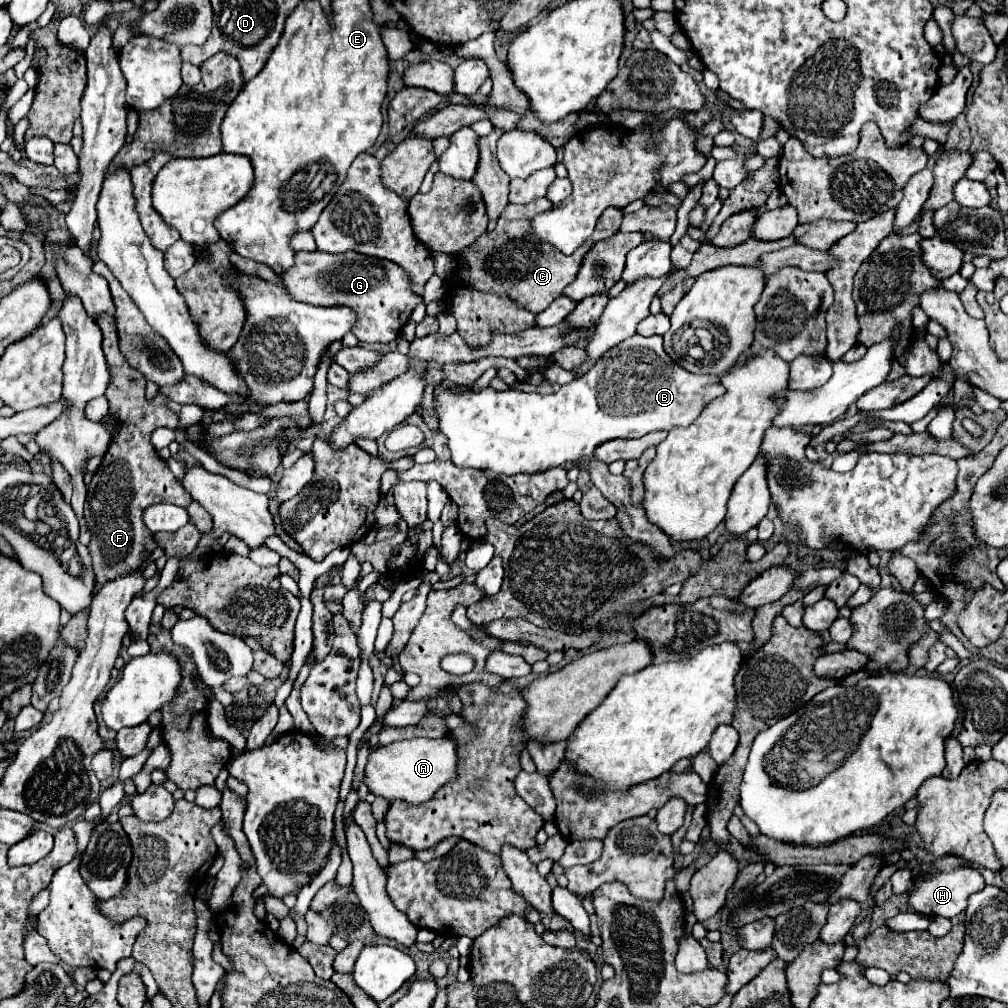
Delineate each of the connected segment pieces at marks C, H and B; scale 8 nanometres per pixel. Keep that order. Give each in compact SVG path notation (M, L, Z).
M607 208L603 212L603 218L599 220L599 226L595 228L595 234L591 236L591 242L585 242L575 254L565 256L563 252L555 250L555 246L533 238L529 232L529 220L505 220L497 222L493 232L483 232L465 252L459 252L457 260L467 260L471 270L469 274L463 274L457 270L457 280L463 286L471 286L475 290L483 292L495 292L495 294L509 294L515 302L527 306L531 312L543 312L555 298L559 298L565 290L565 286L577 278L583 256L601 240L611 238L615 232L619 232L623 220L621 208Z
M963 868L963 870L955 870L955 872L947 872L947 874L945 872L927 874L927 876L915 880L915 888L909 894L909 906L925 916L949 916L949 918L953 918L965 910L967 898L973 892L983 890L983 886L985 886L985 880L975 868Z
M635 334L605 352L587 374L571 384L561 386L559 392L537 394L517 388L509 388L505 392L495 392L493 388L485 388L481 392L443 392L435 398L435 410L439 414L439 428L449 438L449 448L453 454L451 460L457 466L491 470L507 476L519 472L535 474L581 456L589 458L593 456L595 446L613 438L641 438L655 430L689 426L711 398L723 394L723 386L719 386L717 380L717 376L695 376L675 364L663 350L661 336L645 338Z

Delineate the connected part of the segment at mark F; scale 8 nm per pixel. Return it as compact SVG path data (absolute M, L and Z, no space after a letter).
M103 314L97 324L103 332L105 358L113 376L105 396L109 400L109 410L119 410L119 418L123 418L123 430L111 440L101 468L95 472L91 484L87 486L89 492L85 500L85 518L91 528L89 552L99 582L95 590L99 590L103 582L139 568L145 560L143 552L153 552L157 548L155 536L143 522L143 512L147 506L166 502L187 508L192 502L191 494L175 480L165 460L149 442L149 436L155 428L177 428L179 416L171 408L159 406L157 402L145 398L147 378L137 368L133 368L119 350L115 318L107 318L107 314Z

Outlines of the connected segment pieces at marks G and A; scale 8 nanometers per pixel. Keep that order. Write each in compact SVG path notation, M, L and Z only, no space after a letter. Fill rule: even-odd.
M297 252L295 264L281 278L287 286L287 294L291 294L295 300L303 300L315 306L345 304L353 308L359 314L359 320L351 332L361 342L393 342L415 306L423 302L423 298L411 290L409 274L401 266L391 260L381 260L357 252Z
M443 736L437 740L413 738L373 748L369 754L369 762L365 766L365 776L367 786L373 794L383 796L387 800L401 798L409 804L419 804L433 798L435 792L447 782L457 780L457 766L459 766L457 742L451 736Z

